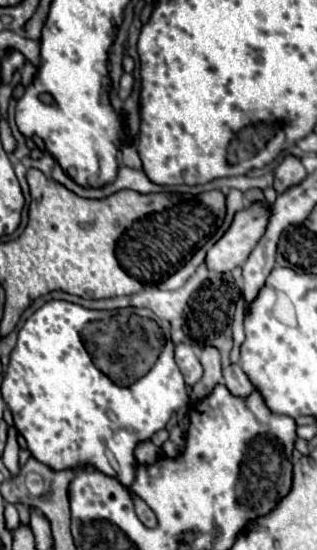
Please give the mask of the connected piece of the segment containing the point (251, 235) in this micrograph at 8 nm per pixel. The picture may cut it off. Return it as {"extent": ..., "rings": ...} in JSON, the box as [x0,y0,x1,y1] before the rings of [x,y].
{"extent":[207,201,271,271],"rings":[[[253,201],[245,209],[237,211],[231,227],[225,235],[207,251],[209,269],[217,271],[233,271],[241,267],[253,247],[259,243],[265,233],[267,221],[271,215],[271,207],[267,201]]]}

